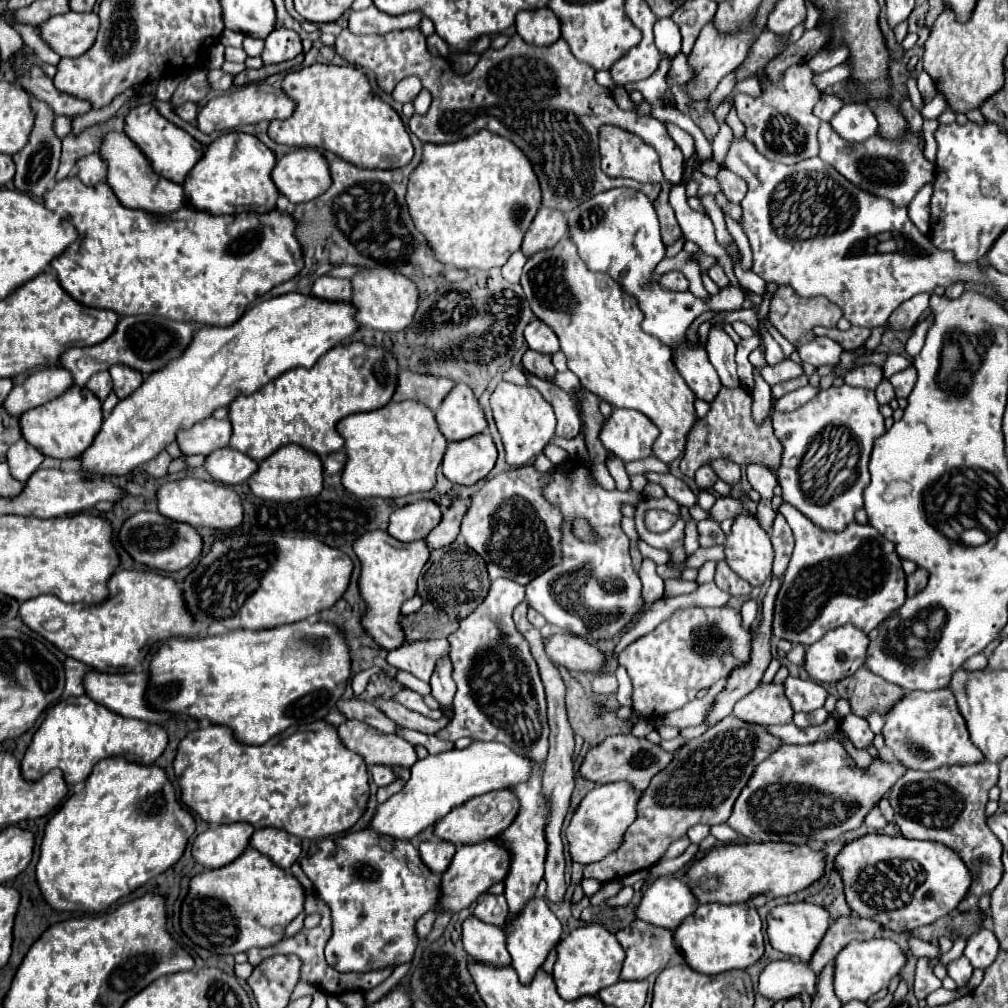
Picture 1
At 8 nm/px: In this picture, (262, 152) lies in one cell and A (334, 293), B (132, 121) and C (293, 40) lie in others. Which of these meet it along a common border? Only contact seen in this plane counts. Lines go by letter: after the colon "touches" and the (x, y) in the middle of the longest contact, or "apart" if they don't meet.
A: apart
B: touches (194, 165)
C: apart

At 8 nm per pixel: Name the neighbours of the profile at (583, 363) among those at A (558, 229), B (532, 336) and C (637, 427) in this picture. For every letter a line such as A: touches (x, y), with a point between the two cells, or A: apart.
A: touches (546, 249)
B: touches (551, 329)
C: touches (648, 418)

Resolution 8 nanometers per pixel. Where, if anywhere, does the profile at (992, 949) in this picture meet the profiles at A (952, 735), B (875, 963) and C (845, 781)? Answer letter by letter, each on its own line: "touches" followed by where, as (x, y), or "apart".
A: apart
B: apart
C: apart

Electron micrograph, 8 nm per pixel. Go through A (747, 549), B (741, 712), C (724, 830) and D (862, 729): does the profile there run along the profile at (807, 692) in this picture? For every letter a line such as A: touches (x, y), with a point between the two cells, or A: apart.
A: apart
B: touches (787, 698)
C: apart
D: apart

